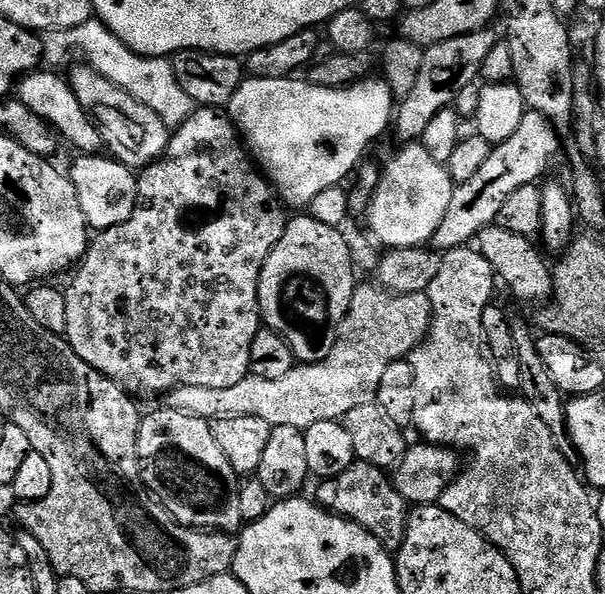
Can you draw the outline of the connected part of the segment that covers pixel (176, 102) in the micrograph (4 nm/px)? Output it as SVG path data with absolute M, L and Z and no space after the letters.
M94 16L72 30L49 30L42 35L42 57L46 65L51 68L63 68L59 66L66 64L71 50L82 48L83 34L99 34L99 38L91 42L91 58L89 58L90 65L95 67L96 72L105 76L113 84L117 84L125 92L129 92L129 96L141 100L145 108L153 108L153 112L161 116L161 120L168 128L178 128L195 113L197 109L195 101L187 95L185 88L181 88L181 84L177 84L175 64L170 57L150 58L133 52L124 42L117 40L114 34L110 34L105 23Z

